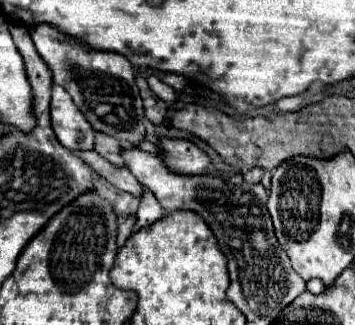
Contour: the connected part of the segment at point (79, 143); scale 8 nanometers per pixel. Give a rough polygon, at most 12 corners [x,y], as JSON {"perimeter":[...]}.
{"perimeter":[[53,86],[51,124],[71,152],[93,150],[95,132],[71,96]]}

